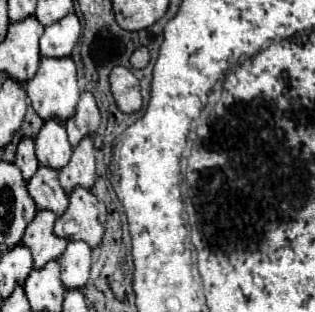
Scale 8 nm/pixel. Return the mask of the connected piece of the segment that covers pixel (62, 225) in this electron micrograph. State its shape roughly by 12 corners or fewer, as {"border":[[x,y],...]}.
{"border":[[89,189],[69,195],[57,237],[97,247],[107,209]]}

